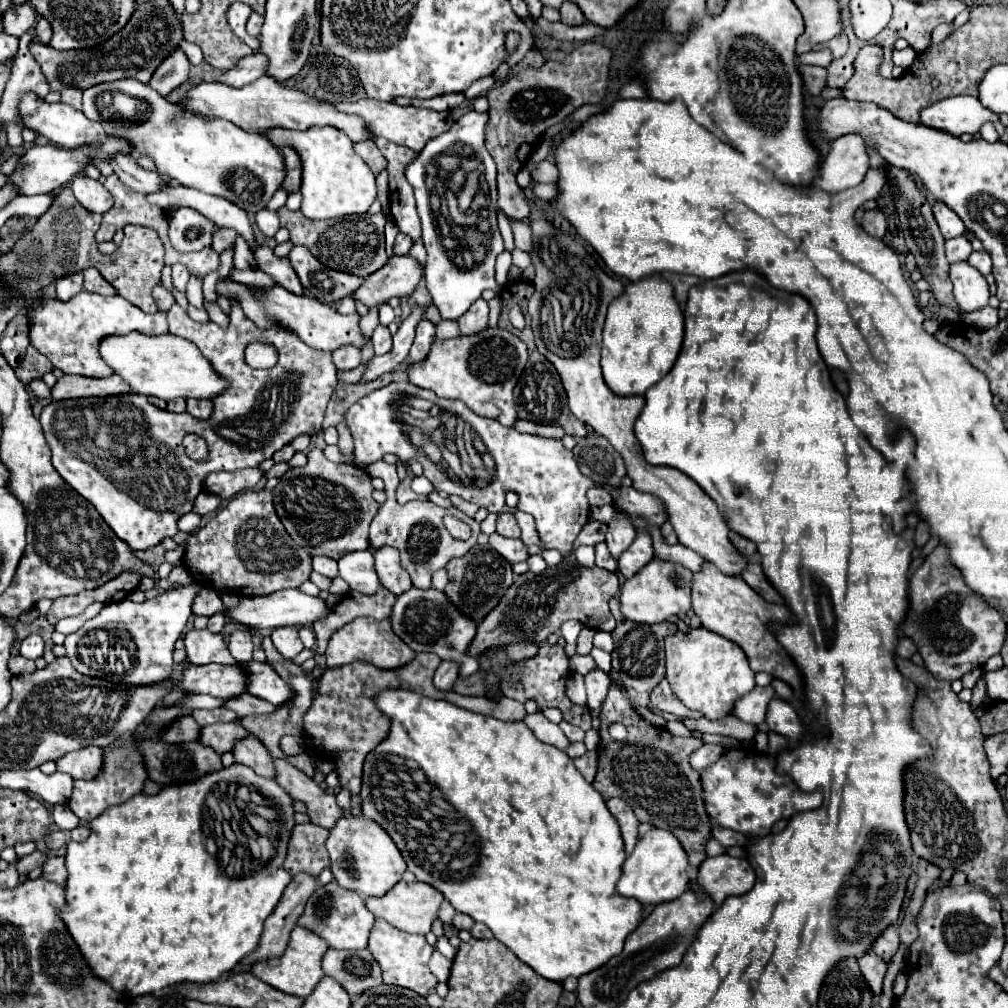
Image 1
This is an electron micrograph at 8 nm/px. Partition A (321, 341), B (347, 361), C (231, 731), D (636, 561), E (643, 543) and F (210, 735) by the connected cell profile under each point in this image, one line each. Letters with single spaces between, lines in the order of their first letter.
A
B
C F
D E

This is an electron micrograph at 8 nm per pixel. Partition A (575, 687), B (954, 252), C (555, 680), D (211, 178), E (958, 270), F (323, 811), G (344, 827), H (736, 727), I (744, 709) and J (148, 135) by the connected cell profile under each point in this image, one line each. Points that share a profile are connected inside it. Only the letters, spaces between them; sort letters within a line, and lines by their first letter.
A
B
C
D J
E
F
G
H
I

